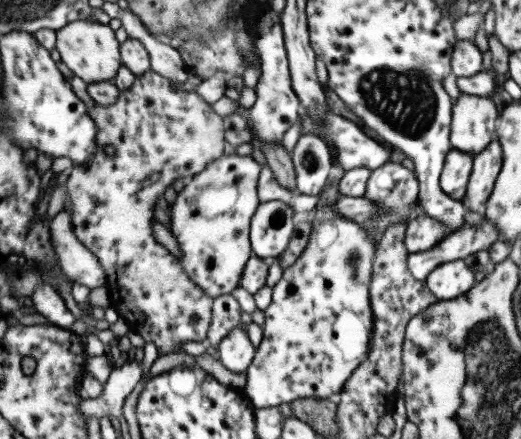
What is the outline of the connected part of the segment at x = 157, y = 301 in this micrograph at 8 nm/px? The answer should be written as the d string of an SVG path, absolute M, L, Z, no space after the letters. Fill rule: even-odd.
M149 68L143 75L137 75L135 80L133 80L133 86L129 87L127 91L120 91L119 98L115 101L115 105L111 107L101 107L97 104L94 99L89 97L87 91L87 86L83 83L83 80L79 77L73 77L70 79L71 89L77 98L81 99L81 102L85 103L85 109L89 113L89 117L93 119L95 127L97 127L98 132L95 136L95 141L97 141L97 148L95 148L95 154L93 158L89 160L88 163L82 163L82 165L73 166L73 171L69 176L66 187L73 203L71 215L71 229L73 229L76 238L89 250L91 253L95 254L95 257L99 260L99 263L102 265L103 271L105 272L105 283L108 288L111 303L110 306L119 313L118 317L125 319L127 327L131 330L131 333L137 333L141 335L144 341L149 343L155 343L159 356L165 356L172 354L173 352L177 353L182 347L182 343L186 341L195 341L195 342L205 342L206 335L212 320L212 305L213 298L206 295L206 293L185 273L182 268L181 263L163 246L161 243L157 242L157 239L153 236L153 222L156 220L153 217L153 208L155 207L155 202L165 193L165 189L169 185L173 185L179 177L181 179L189 179L198 173L201 173L210 163L219 160L221 156L224 155L224 148L226 145L225 140L225 125L223 125L223 117L217 115L213 109L211 109L209 103L205 103L203 98L199 97L197 93L193 91L185 91L181 89L181 83L175 83L167 77L161 77L155 71ZM110 146L115 149L113 156L108 157L104 152L104 148Z

